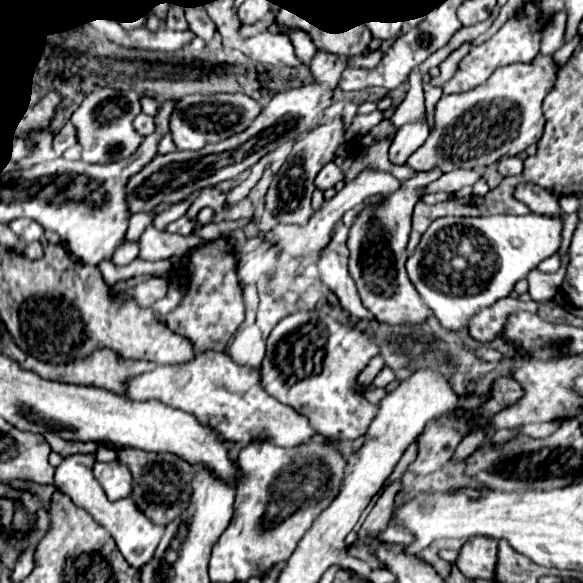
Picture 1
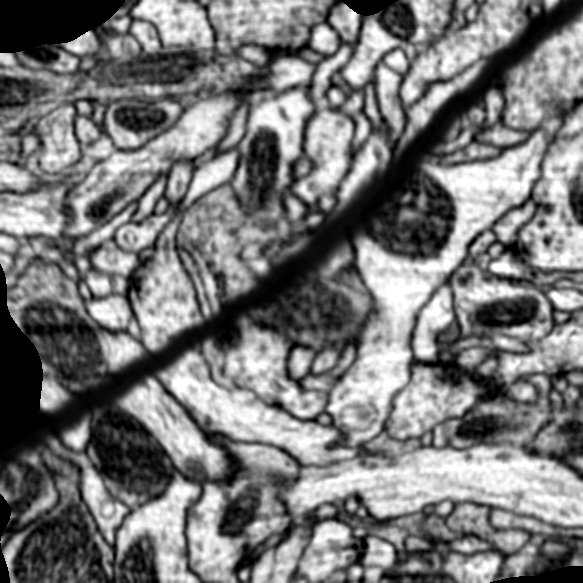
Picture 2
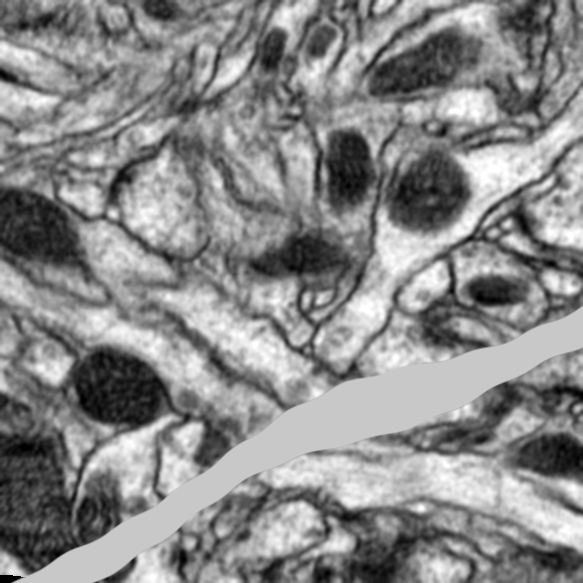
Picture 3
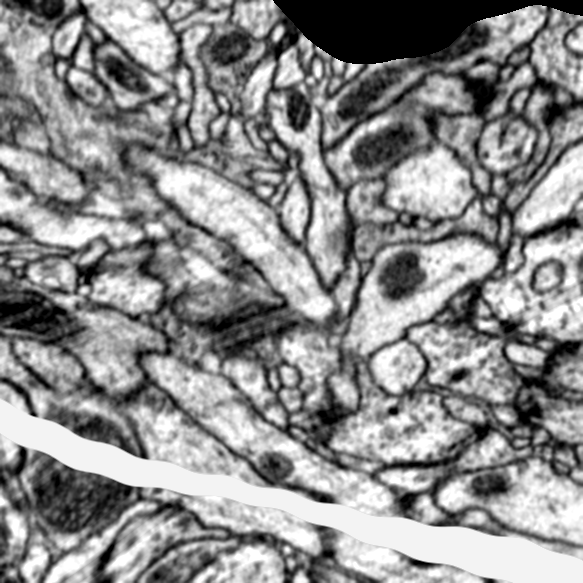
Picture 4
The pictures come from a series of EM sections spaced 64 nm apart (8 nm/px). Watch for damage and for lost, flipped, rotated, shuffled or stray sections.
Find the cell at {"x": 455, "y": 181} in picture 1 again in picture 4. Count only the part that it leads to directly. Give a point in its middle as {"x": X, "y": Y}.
{"x": 362, "y": 203}

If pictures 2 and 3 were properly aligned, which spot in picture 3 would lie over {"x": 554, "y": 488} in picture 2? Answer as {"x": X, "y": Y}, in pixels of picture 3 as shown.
{"x": 536, "y": 501}

